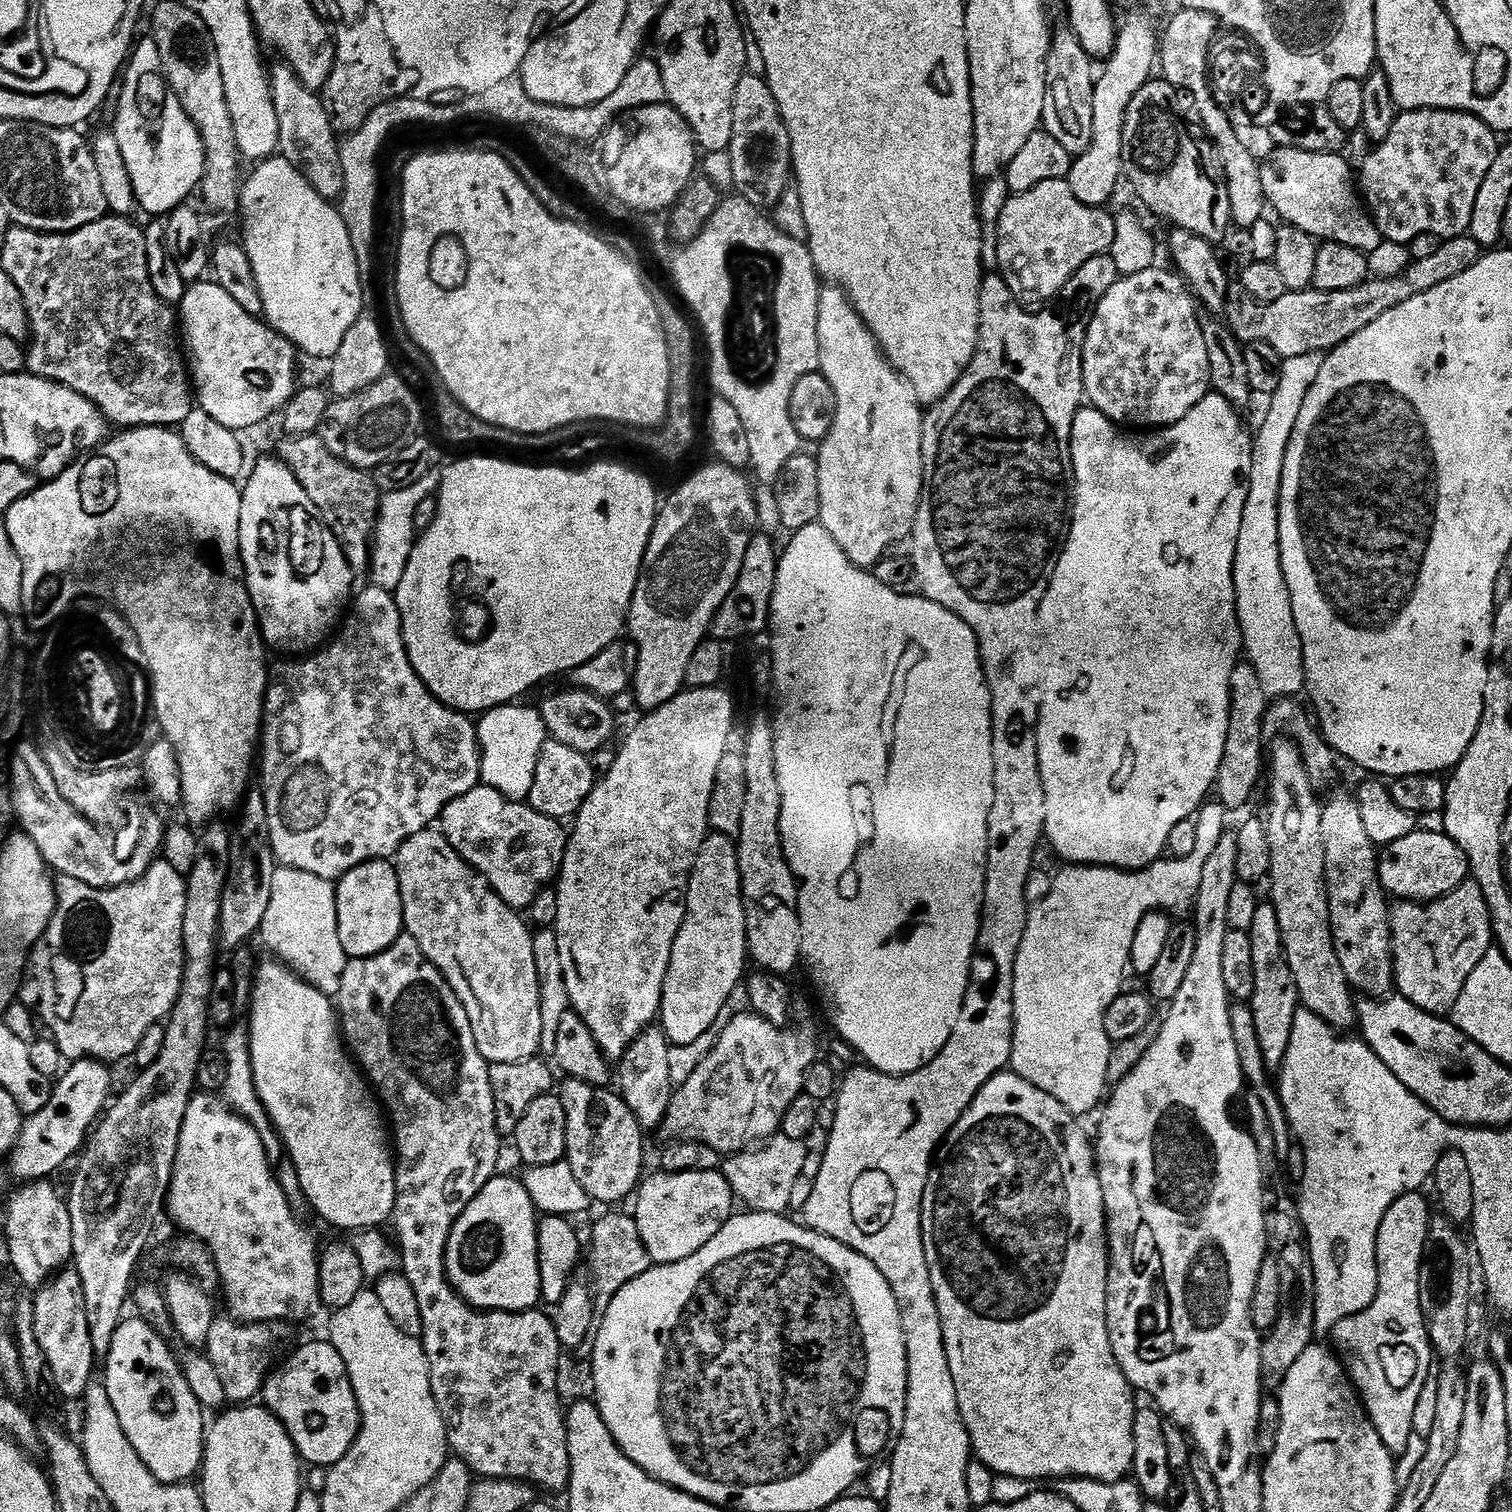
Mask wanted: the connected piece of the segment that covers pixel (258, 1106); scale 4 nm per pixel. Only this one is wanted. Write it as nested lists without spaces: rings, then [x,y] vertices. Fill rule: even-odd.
[[[236,1022],[227,1029],[227,1032],[228,1037],[225,1038],[224,1044],[222,1043],[222,1051],[226,1058],[226,1082],[222,1089],[223,1099],[229,1108],[233,1108],[235,1112],[246,1117],[251,1125],[258,1130],[258,1134],[262,1138],[263,1148],[266,1150],[268,1163],[273,1166],[278,1165],[278,1175],[280,1183],[284,1186],[286,1202],[290,1202],[290,1206],[298,1214],[303,1213],[303,1208],[306,1208],[306,1201],[302,1182],[298,1178],[298,1170],[292,1160],[285,1158],[284,1143],[281,1142],[281,1138],[272,1124],[272,1119],[266,1114],[264,1103],[258,1098],[258,1090],[254,1086],[254,1070],[250,1058],[250,1038],[248,1037],[247,1027],[243,1023]],[[280,1160],[282,1162],[279,1168],[278,1162]]]

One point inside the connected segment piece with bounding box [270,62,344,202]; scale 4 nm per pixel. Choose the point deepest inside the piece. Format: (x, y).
(307, 139)

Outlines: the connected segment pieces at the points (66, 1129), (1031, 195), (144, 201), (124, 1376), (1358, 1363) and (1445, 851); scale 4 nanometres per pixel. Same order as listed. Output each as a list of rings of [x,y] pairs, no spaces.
[[[85,1058],[71,1061],[63,1069],[62,1075],[52,1085],[46,1106],[21,1123],[20,1137],[6,1160],[8,1172],[14,1179],[44,1180],[83,1149],[113,1095],[112,1072],[108,1068],[111,1067],[107,1063]]]
[[[1067,179],[1047,180],[1034,190],[1009,195],[996,231],[996,268],[1017,301],[1055,301],[1083,264],[1111,249],[1116,222],[1113,213],[1104,211],[1078,202]]]
[[[145,38],[135,41],[123,69],[119,88],[120,105],[116,108],[114,131],[118,146],[122,149],[122,158],[126,161],[130,182],[134,186],[137,205],[141,209],[145,208],[152,218],[167,217],[169,212],[173,212],[187,201],[184,199],[192,191],[195,193],[199,189],[200,181],[204,178],[204,143],[200,138],[200,130],[194,126],[194,122],[186,114],[186,110],[182,110],[178,98],[172,93],[172,87],[168,84],[160,65],[155,40]]]
[[[142,1319],[121,1320],[110,1346],[110,1354],[106,1357],[105,1364],[108,1365],[104,1368],[102,1383],[110,1394],[110,1402],[114,1402],[114,1414],[118,1414],[118,1422],[122,1422],[126,1438],[130,1438],[130,1446],[138,1450],[138,1458],[146,1462],[154,1478],[167,1484],[182,1484],[191,1481],[192,1475],[195,1472],[197,1475],[204,1463],[206,1410],[198,1402],[198,1398],[194,1398],[194,1390],[190,1390],[184,1373],[180,1371],[177,1353],[168,1349],[168,1343],[165,1337]]]
[[[1417,1190],[1402,1194],[1386,1210],[1376,1235],[1378,1290],[1374,1302],[1370,1302],[1366,1310],[1350,1318],[1342,1318],[1342,1322],[1338,1322],[1338,1326],[1330,1333],[1330,1340],[1336,1343],[1335,1355],[1344,1365],[1353,1388],[1360,1395],[1360,1402],[1367,1410],[1374,1430],[1378,1430],[1378,1438],[1382,1438],[1386,1450],[1394,1454],[1406,1451],[1408,1443],[1414,1440],[1414,1406],[1418,1404],[1418,1394],[1429,1383],[1428,1367],[1434,1361],[1432,1346],[1428,1342],[1426,1317],[1420,1306],[1420,1274],[1426,1264],[1430,1219],[1430,1200],[1422,1193],[1423,1191]]]
[[[1410,830],[1398,842],[1390,842],[1379,849],[1376,861],[1376,874],[1380,877],[1380,886],[1389,897],[1397,896],[1395,899],[1400,902],[1427,902],[1437,900],[1452,892],[1458,885],[1469,879],[1468,860],[1458,847],[1443,830],[1436,832],[1416,832]]]

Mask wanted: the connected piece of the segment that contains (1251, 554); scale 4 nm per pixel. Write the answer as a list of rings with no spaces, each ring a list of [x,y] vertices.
[[[1311,352],[1301,356],[1287,357],[1281,363],[1278,390],[1267,401],[1268,413],[1260,424],[1260,429],[1254,432],[1252,441],[1252,461],[1248,475],[1248,493],[1246,494],[1246,510],[1242,510],[1242,530],[1238,534],[1236,543],[1236,557],[1234,558],[1234,590],[1236,591],[1236,617],[1240,623],[1240,638],[1242,652],[1247,663],[1252,666],[1258,676],[1261,690],[1268,698],[1296,698],[1299,692],[1306,688],[1304,678],[1304,651],[1300,645],[1300,635],[1294,622],[1294,612],[1288,594],[1288,587],[1282,574],[1280,562],[1280,535],[1278,522],[1280,521],[1280,491],[1282,490],[1282,466],[1286,460],[1286,450],[1290,446],[1290,438],[1302,412],[1302,402],[1306,402],[1306,394],[1310,394],[1310,386],[1324,364],[1325,353]]]

